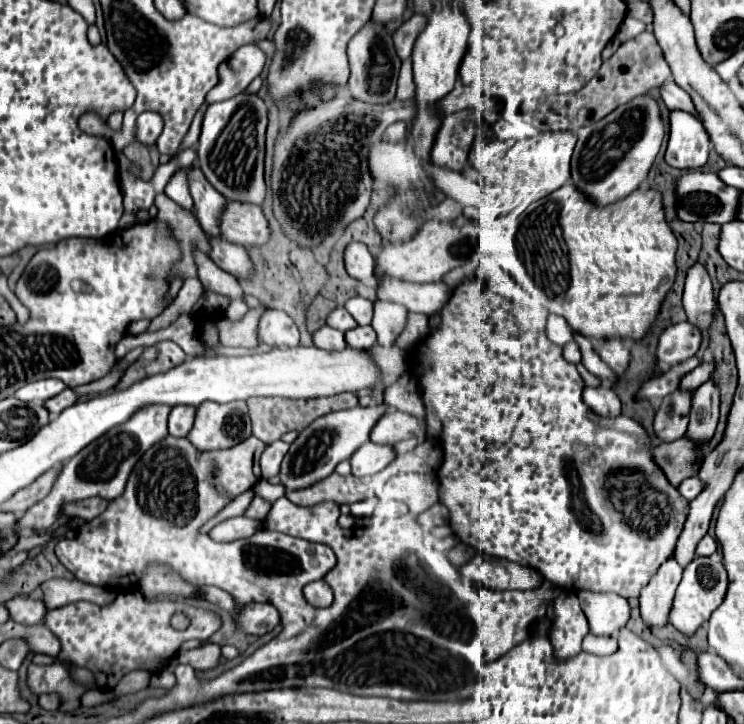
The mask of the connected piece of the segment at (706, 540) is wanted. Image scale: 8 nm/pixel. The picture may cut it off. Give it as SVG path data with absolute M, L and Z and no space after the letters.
M706 534L706 536L698 542L696 554L698 554L698 556L710 556L710 554L714 554L714 552L716 552L716 548L718 548L716 540L714 540L712 536L708 536L708 534Z

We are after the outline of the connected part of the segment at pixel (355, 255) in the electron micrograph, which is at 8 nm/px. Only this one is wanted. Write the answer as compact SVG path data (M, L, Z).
M352 242L344 252L344 262L346 262L346 272L352 278L366 282L366 284L372 282L372 278L374 278L374 258L364 244Z

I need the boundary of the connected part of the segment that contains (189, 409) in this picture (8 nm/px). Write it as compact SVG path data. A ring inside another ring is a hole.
M174 406L170 412L170 418L168 418L170 436L174 436L174 438L188 436L188 432L194 424L194 414L196 414L194 406Z

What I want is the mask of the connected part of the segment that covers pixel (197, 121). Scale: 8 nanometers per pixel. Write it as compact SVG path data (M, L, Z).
M204 103L200 107L200 109L197 111L198 113L195 114L193 121L190 125L188 134L186 135L186 138L184 138L180 150L178 152L181 152L182 150L192 147L193 144L196 145L199 140L199 136L201 133L201 125L202 125L202 120L204 116L204 112L207 110L208 105L205 105L207 103Z

